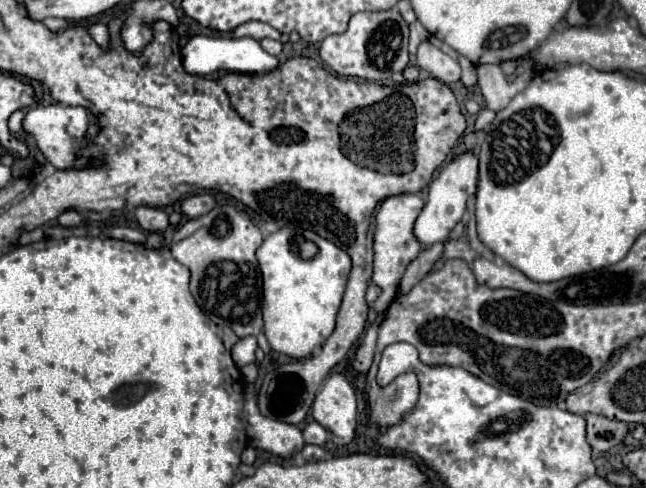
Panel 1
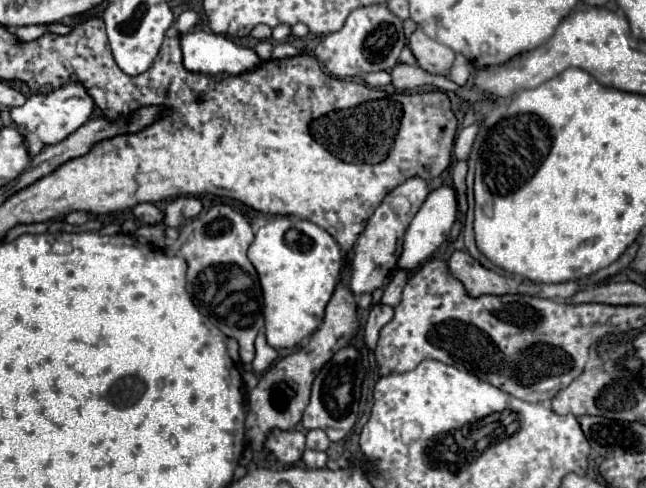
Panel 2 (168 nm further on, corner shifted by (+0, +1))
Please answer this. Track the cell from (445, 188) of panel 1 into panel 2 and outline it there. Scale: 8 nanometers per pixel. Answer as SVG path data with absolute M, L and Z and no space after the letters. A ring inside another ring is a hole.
M440 187L436 191L432 191L428 195L428 199L424 201L424 205L420 207L420 211L416 213L416 217L412 219L406 237L404 237L404 247L402 247L402 255L398 259L398 267L404 271L416 271L424 261L432 259L432 255L436 253L436 249L448 239L450 229L456 221L456 195L450 187Z

